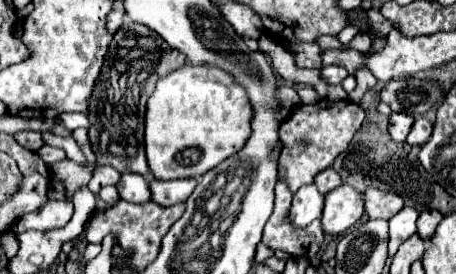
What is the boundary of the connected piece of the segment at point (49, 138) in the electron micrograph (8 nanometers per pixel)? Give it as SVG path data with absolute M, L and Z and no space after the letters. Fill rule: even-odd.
M42 132L42 138L44 138L44 142L46 142L46 144L60 146L72 162L76 162L76 164L80 164L80 166L86 166L86 164L88 164L88 162L86 162L86 158L84 158L84 154L80 152L80 148L78 148L78 144L74 142L74 138L72 138L72 136L68 136L68 138L58 138L58 136L50 134L50 132Z

